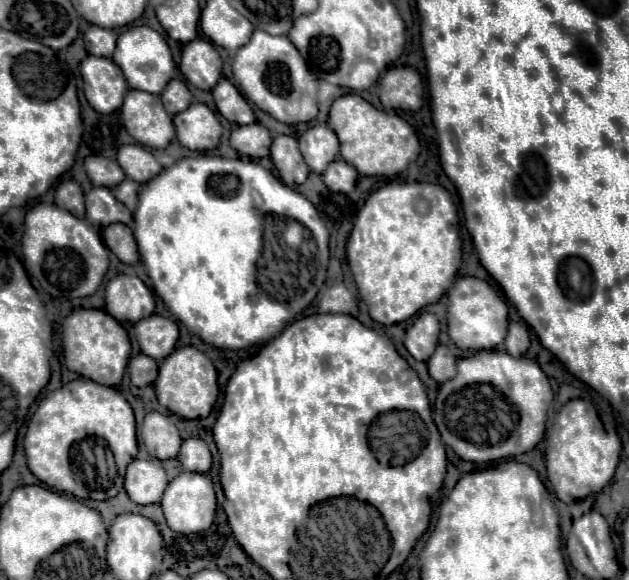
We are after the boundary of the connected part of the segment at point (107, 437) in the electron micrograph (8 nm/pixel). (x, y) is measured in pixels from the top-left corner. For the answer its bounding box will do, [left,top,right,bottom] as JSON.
[24,378,138,500]

